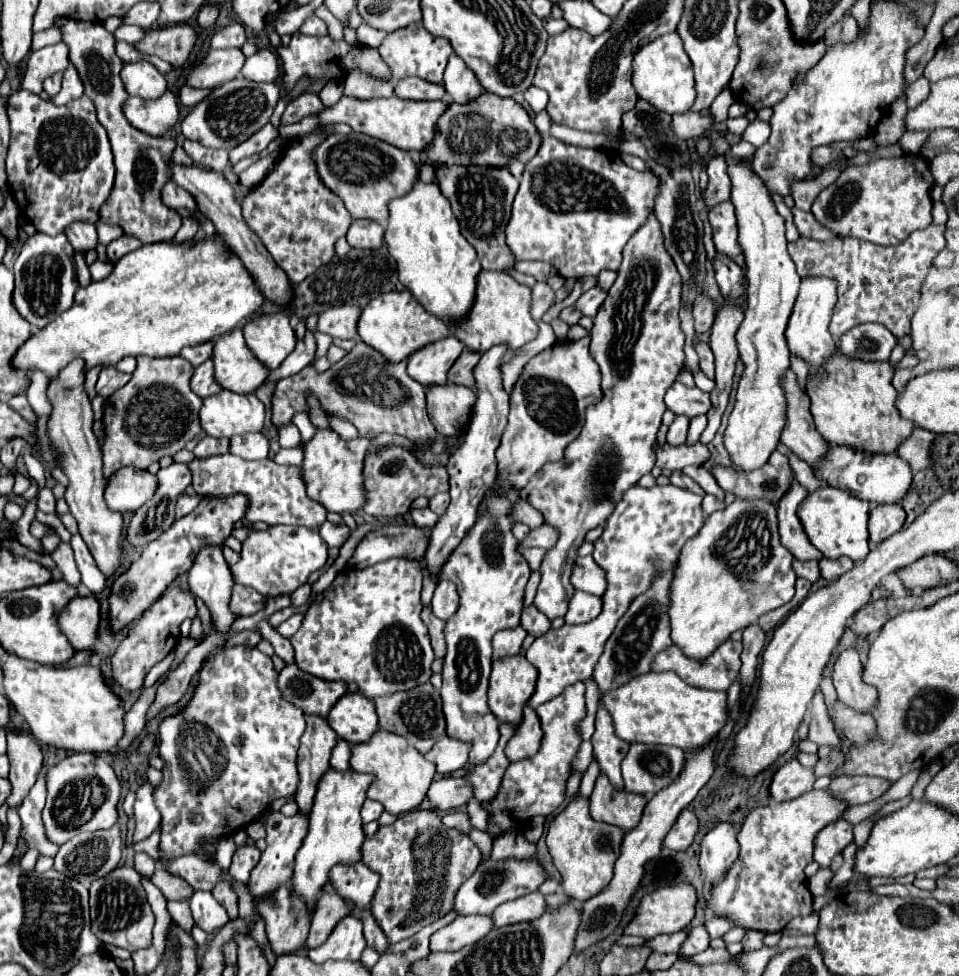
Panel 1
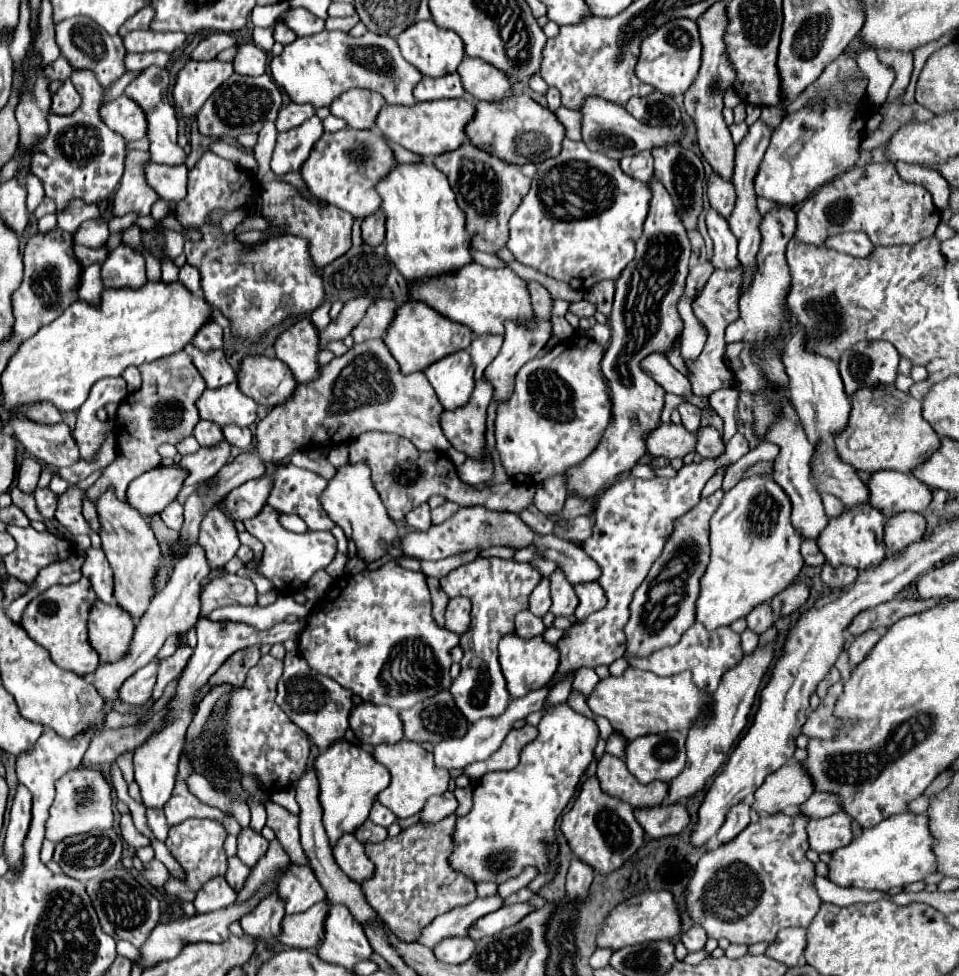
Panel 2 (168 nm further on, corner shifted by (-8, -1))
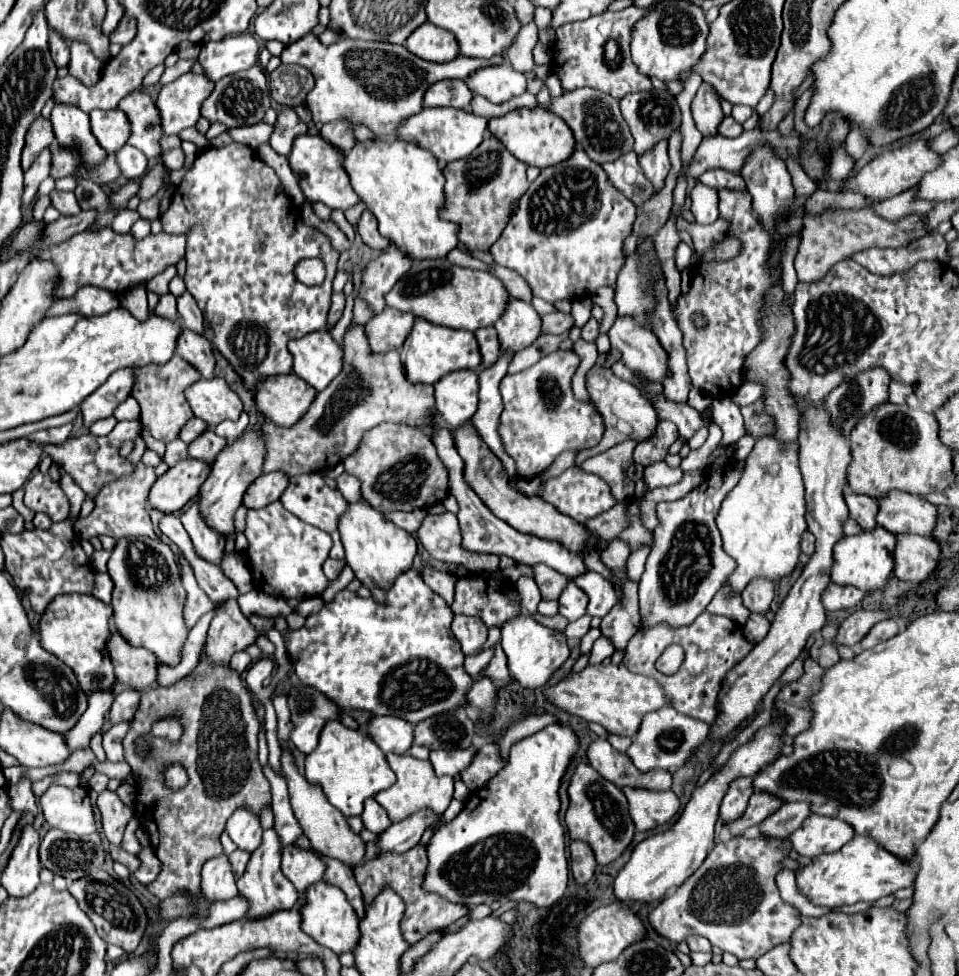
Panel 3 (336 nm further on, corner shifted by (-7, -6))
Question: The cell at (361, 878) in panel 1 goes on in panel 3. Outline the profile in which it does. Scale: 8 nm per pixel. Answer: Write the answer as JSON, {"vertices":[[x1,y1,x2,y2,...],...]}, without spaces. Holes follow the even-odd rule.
{"vertices":[[284,694,274,696,272,704,276,708,276,718,278,718,278,742,282,748,282,756,280,756,280,768,286,776,288,782,288,794,290,794,290,804,294,810,294,816,298,818,298,824,302,826,302,834,310,840,312,848,318,850,320,854,326,854,330,858,338,858,340,862,354,866,362,856,364,856,364,842,362,838,350,830,350,826,346,824,346,818,334,808,330,806,330,802,326,800,326,796,322,794,322,790,318,790,318,786,314,786,312,782,306,782,306,776,302,776,298,772,294,754,288,746,290,742,290,732,294,730,292,726,292,718,290,718,290,710,288,710,288,698]]}

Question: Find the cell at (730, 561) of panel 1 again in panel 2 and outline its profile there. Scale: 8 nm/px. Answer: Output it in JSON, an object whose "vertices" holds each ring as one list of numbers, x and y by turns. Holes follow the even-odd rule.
{"vertices":[[767,475,767,477,749,477,739,481,729,493,725,493,723,503,711,517,711,561,705,575,701,577,701,591,697,597,695,621,705,625,707,631,717,627,727,627,737,619,747,617,755,605,769,603,779,591,795,583,799,571,803,569,801,557,801,537,791,525,791,501,785,491]]}

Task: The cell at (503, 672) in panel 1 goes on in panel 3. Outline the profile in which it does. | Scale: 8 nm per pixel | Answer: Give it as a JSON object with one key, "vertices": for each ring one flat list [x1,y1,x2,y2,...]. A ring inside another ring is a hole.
{"vertices":[[520,614,510,622,502,624,502,648,508,656,510,676,524,688,540,688,548,682,554,670,558,670,570,656,570,646,564,632,538,624,532,616]]}

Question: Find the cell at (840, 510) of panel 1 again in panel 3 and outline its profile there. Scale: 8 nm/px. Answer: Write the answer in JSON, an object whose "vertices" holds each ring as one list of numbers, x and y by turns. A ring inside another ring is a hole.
{"vertices":[[876,528,872,532,860,532,856,536,846,536,834,546,834,568,832,568,832,582,840,586,856,586,858,590,872,592,882,590,890,574,894,572,894,546,896,536,884,528]]}

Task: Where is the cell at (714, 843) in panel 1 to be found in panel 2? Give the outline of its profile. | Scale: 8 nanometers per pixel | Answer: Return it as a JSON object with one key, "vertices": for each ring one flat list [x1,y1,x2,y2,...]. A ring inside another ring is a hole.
{"vertices":[[739,803,739,805,731,807,723,827,717,833,717,841,723,845,725,841,735,839,749,825,749,821,751,821,751,807,749,807,749,803]]}

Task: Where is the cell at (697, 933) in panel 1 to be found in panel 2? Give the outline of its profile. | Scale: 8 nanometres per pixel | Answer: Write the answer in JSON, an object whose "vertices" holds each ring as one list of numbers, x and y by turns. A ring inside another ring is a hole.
{"vertices":[[693,925,689,931,685,931,681,935,681,941,683,941,683,945,687,947,689,953,695,953,695,951,701,951,705,947,707,933,703,933,701,925]]}

